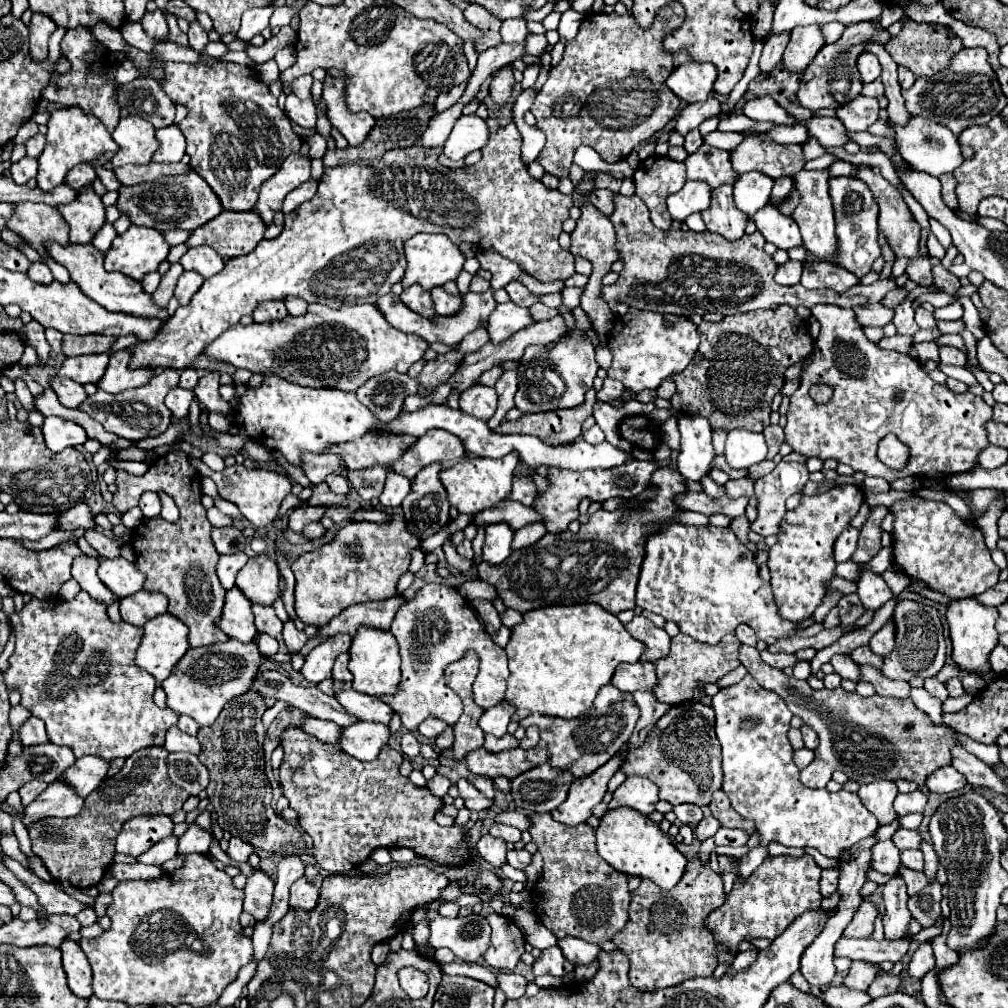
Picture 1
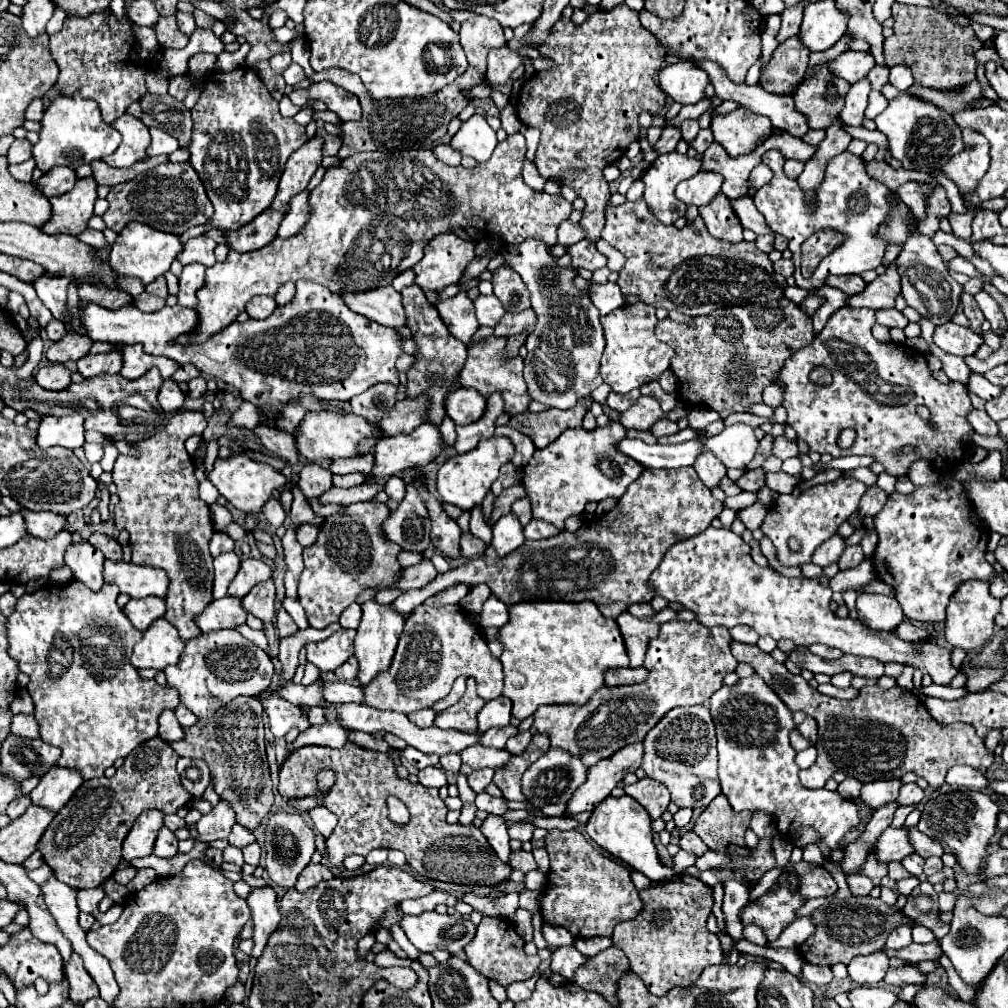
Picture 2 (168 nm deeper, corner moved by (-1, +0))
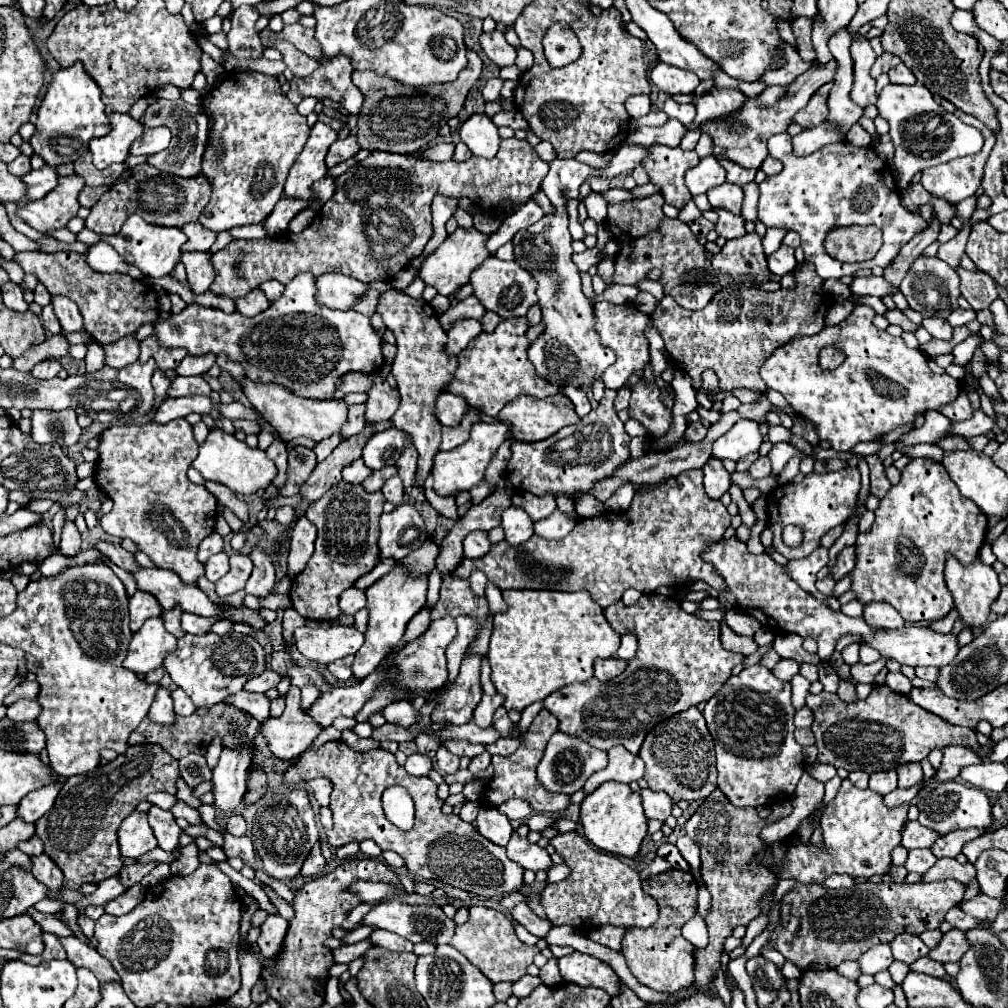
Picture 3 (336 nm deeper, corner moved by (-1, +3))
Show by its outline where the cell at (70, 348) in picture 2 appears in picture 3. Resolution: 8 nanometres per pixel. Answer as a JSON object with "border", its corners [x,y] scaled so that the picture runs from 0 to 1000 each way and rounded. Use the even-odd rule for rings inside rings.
{"border":[[[55,331],[55,333],[51,333],[49,337],[45,337],[43,341],[39,341],[39,343],[35,343],[35,345],[31,345],[29,349],[25,349],[25,353],[19,353],[19,355],[15,355],[15,359],[13,359],[13,363],[17,365],[17,367],[23,367],[23,369],[29,369],[35,361],[39,361],[41,357],[49,357],[49,355],[55,355],[55,357],[59,357],[59,355],[63,355],[63,353],[66,353],[68,351],[68,337],[63,333],[63,331]]]}

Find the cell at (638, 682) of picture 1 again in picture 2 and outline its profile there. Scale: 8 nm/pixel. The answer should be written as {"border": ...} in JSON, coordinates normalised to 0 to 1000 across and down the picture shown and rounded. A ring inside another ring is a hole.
{"border":[[[638,662],[626,664],[608,664],[608,666],[600,666],[600,680],[608,682],[608,680],[628,680],[628,678],[636,678],[644,668]]]}

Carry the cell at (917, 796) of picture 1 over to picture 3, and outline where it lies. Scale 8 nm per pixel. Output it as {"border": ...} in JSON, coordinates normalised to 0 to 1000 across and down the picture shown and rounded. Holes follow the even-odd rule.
{"border":[[[896,758],[894,762],[890,762],[890,768],[892,768],[892,782],[906,782],[916,774],[914,758]]]}

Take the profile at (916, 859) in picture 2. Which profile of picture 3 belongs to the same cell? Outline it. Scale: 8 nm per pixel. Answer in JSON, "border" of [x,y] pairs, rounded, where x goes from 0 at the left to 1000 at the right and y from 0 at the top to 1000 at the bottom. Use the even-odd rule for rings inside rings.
{"border":[[[904,843],[898,855],[900,865],[910,865],[910,867],[918,867],[926,857],[930,855],[930,851],[926,849],[926,845],[922,843]]]}

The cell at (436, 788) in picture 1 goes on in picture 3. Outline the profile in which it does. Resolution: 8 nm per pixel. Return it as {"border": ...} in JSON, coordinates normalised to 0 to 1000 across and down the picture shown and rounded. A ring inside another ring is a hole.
{"border":[[[408,748],[402,756],[402,764],[410,770],[424,770],[428,762],[430,762],[428,752],[424,752],[420,748]]]}

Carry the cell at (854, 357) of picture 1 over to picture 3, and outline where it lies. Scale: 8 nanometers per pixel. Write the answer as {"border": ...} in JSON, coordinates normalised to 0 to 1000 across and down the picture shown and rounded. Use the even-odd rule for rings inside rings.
{"border":[[[848,304],[836,319],[818,323],[811,333],[785,337],[783,341],[771,345],[771,349],[767,349],[755,365],[755,375],[761,385],[775,389],[791,413],[801,415],[811,423],[813,437],[820,437],[830,448],[842,448],[852,438],[866,438],[898,421],[906,421],[914,407],[930,407],[945,399],[953,389],[951,377],[939,371],[926,371],[922,367],[920,353],[914,347],[904,347],[898,343],[896,335],[886,335],[884,331],[870,327],[866,323],[866,313],[868,308],[864,304]],[[820,343],[828,343],[838,351],[838,359],[828,367],[814,367],[811,361],[813,349]]]}

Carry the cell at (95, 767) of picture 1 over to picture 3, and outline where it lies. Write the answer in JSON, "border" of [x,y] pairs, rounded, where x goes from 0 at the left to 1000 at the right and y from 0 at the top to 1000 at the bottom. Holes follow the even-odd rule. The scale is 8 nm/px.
{"border":[[[55,768],[55,772],[45,778],[43,782],[39,784],[33,784],[29,786],[21,796],[19,796],[19,810],[25,813],[25,815],[37,815],[45,806],[49,806],[55,798],[55,792],[61,784],[61,776],[59,776],[59,770]]]}

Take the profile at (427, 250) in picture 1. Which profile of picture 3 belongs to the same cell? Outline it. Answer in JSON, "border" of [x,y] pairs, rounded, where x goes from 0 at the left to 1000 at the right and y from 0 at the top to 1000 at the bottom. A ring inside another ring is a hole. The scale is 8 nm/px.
{"border":[[[453,226],[449,232],[443,234],[443,238],[428,254],[422,256],[422,260],[416,266],[416,276],[424,284],[430,284],[436,292],[447,294],[455,284],[465,280],[465,272],[469,270],[469,266],[473,266],[485,254],[485,250],[481,246],[481,238],[483,238],[483,232],[479,232],[471,226],[469,228]]]}

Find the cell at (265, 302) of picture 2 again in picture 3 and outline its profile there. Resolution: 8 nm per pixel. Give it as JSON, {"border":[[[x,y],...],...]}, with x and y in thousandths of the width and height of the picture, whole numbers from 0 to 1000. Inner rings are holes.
{"border":[[[257,286],[251,288],[251,290],[247,290],[245,294],[241,294],[239,298],[233,300],[235,310],[239,310],[241,313],[255,313],[255,312],[263,310],[267,306],[267,302],[269,300],[263,296],[263,292]]]}

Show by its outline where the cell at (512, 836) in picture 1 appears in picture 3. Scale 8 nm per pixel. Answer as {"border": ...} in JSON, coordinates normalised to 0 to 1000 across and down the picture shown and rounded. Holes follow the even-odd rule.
{"border":[[[529,808],[529,810],[525,810],[523,813],[521,813],[521,817],[525,819],[525,823],[527,825],[537,825],[537,823],[541,823],[543,819],[547,819],[551,813],[547,812],[547,810],[541,810],[541,808]]]}

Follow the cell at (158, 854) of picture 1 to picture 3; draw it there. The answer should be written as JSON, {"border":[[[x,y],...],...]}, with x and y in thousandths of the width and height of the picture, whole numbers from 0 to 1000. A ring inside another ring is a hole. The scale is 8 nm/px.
{"border":[[[152,800],[146,808],[148,808],[148,819],[152,821],[152,827],[158,835],[158,841],[164,845],[174,843],[178,837],[180,821],[174,817],[172,808],[168,804],[160,804],[156,800]]]}

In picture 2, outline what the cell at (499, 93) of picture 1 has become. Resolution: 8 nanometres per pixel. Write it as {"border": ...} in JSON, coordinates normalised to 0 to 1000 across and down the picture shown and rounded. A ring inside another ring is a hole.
{"border":[[[503,45],[487,49],[483,55],[483,80],[499,84],[515,64],[517,57],[509,55],[509,51],[503,49]]]}

